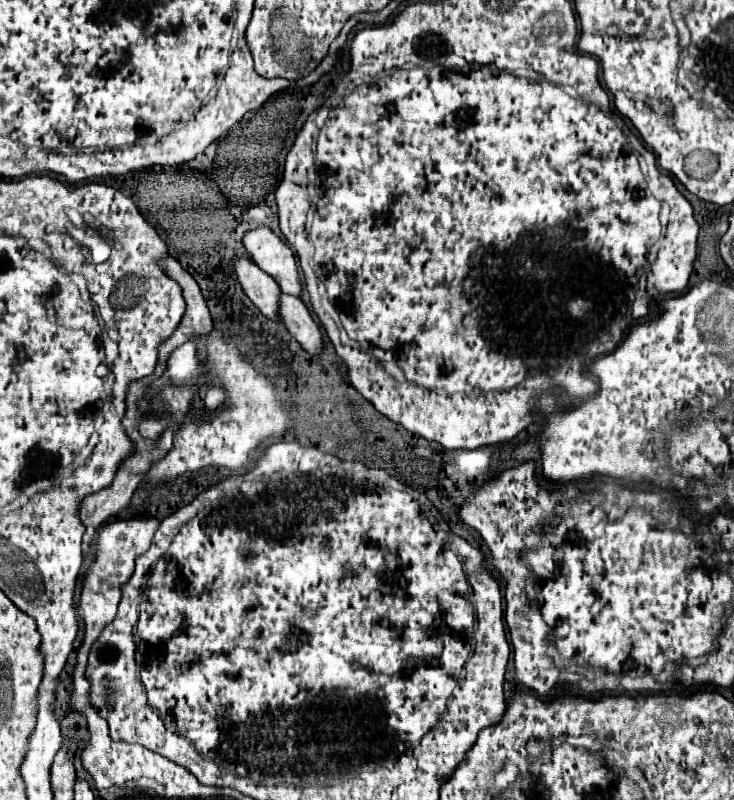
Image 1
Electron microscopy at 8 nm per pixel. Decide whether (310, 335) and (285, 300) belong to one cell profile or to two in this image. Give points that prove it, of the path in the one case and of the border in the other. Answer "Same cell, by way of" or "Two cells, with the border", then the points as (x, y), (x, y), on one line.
Same cell, by way of (297, 318)

